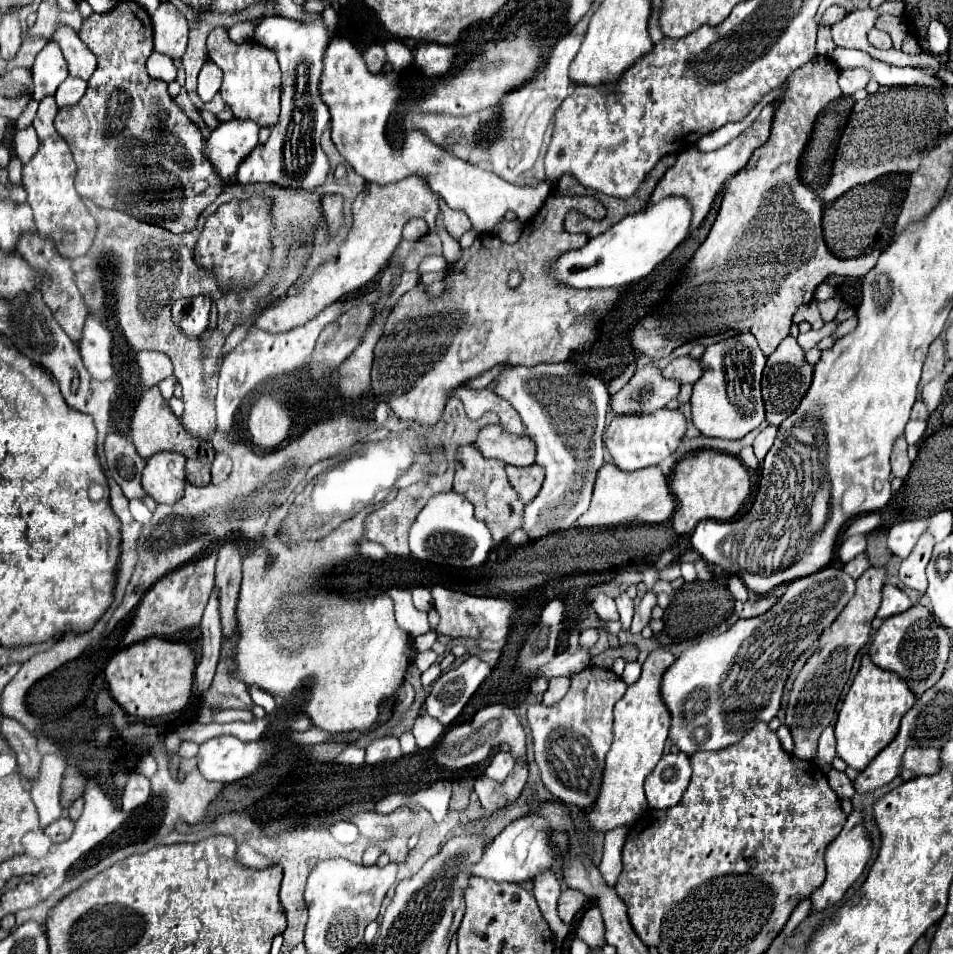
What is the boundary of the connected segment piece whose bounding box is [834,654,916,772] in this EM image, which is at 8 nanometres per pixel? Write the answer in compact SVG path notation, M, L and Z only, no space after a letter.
M862 656L862 666L842 702L842 708L838 712L836 720L836 752L838 756L854 770L862 772L870 760L878 756L880 750L884 750L896 736L900 718L914 706L914 694L906 686L904 680L900 680L896 674L888 670L880 670L876 664L872 664L870 656Z

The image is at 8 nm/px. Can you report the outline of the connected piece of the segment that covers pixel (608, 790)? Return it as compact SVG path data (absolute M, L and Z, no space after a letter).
M666 648L650 652L638 682L628 686L624 698L614 706L614 742L606 756L602 792L592 812L586 812L586 822L590 822L590 826L598 832L608 832L618 826L632 826L648 810L644 780L662 758L672 722L672 716L660 696L660 680L674 660L676 656Z

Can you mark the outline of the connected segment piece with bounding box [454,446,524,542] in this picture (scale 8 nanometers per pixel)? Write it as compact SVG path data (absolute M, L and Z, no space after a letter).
M462 446L462 454L456 456L456 476L454 476L454 490L458 494L468 496L468 500L476 508L476 518L488 526L492 532L494 542L502 542L510 532L518 530L522 524L522 510L524 504L518 500L516 492L512 490L508 476L504 472L504 462L484 458L474 446Z

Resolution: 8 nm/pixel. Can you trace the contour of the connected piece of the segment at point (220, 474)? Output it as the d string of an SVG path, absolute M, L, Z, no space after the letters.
M216 454L212 466L212 484L222 484L232 472L232 460L228 454Z

